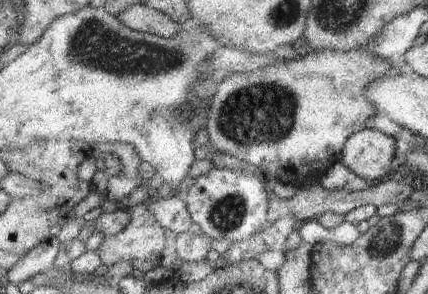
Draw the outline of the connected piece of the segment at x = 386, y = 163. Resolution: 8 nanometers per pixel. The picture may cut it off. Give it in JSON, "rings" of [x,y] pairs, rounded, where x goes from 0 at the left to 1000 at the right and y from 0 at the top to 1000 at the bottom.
{"rings":[[[850,435],[815,466],[794,548],[836,602],[888,616],[911,588],[925,527],[928,473],[921,463],[881,435]]]}

